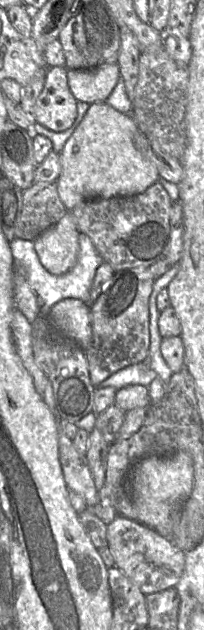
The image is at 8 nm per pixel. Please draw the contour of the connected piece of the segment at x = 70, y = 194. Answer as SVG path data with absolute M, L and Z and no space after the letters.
M107 102L90 104L83 120L59 154L61 174L56 184L59 197L68 212L88 200L141 194L159 180L156 166L134 145L134 136L137 131L137 123L131 114L117 111Z

